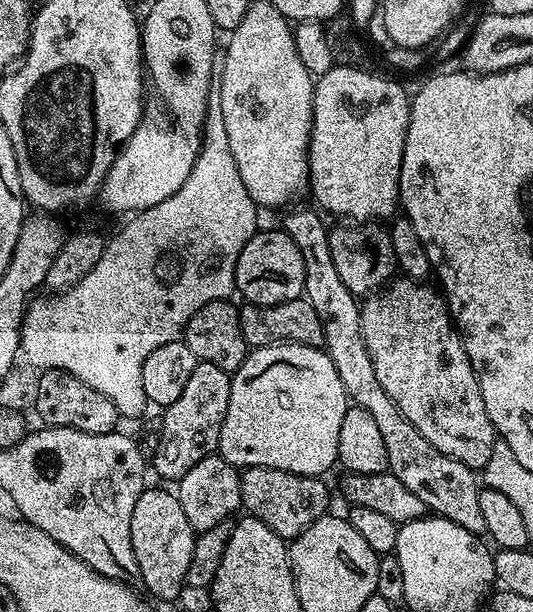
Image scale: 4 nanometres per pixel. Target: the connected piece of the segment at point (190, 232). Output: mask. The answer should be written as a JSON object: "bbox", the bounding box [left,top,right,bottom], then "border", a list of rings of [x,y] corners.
{"bbox":[20,90,258,418],"border":[[[213,90],[208,96],[208,113],[204,119],[200,153],[196,159],[195,166],[190,170],[190,178],[186,178],[183,186],[174,194],[170,194],[170,198],[166,198],[166,202],[158,202],[158,206],[150,206],[144,212],[135,213],[129,219],[132,221],[113,240],[109,239],[105,243],[102,258],[98,258],[95,275],[97,277],[105,276],[108,279],[108,285],[101,290],[100,296],[80,296],[77,298],[76,348],[52,348],[52,344],[58,343],[60,335],[64,332],[62,325],[52,324],[52,319],[55,316],[60,316],[62,312],[62,309],[56,305],[56,294],[52,294],[45,300],[33,299],[25,311],[24,324],[20,327],[23,359],[28,359],[36,367],[36,370],[57,368],[66,374],[74,374],[74,378],[82,378],[82,382],[86,382],[86,386],[94,386],[101,394],[108,394],[110,402],[114,402],[114,406],[120,411],[121,417],[128,418],[128,416],[142,415],[144,408],[147,409],[149,407],[146,390],[142,390],[142,362],[146,362],[146,358],[150,358],[150,353],[158,350],[158,346],[166,346],[166,342],[174,342],[181,339],[184,334],[184,327],[190,322],[190,318],[194,318],[194,314],[198,314],[198,310],[202,310],[202,306],[206,306],[206,302],[227,300],[233,295],[236,287],[238,254],[242,254],[242,246],[246,246],[246,242],[250,242],[250,238],[258,230],[256,212],[258,213],[258,205],[250,198],[246,186],[242,186],[242,174],[238,174],[238,162],[234,162],[234,153],[230,150],[230,138],[226,138],[226,118],[222,118],[222,102],[220,101],[219,91]]]}

